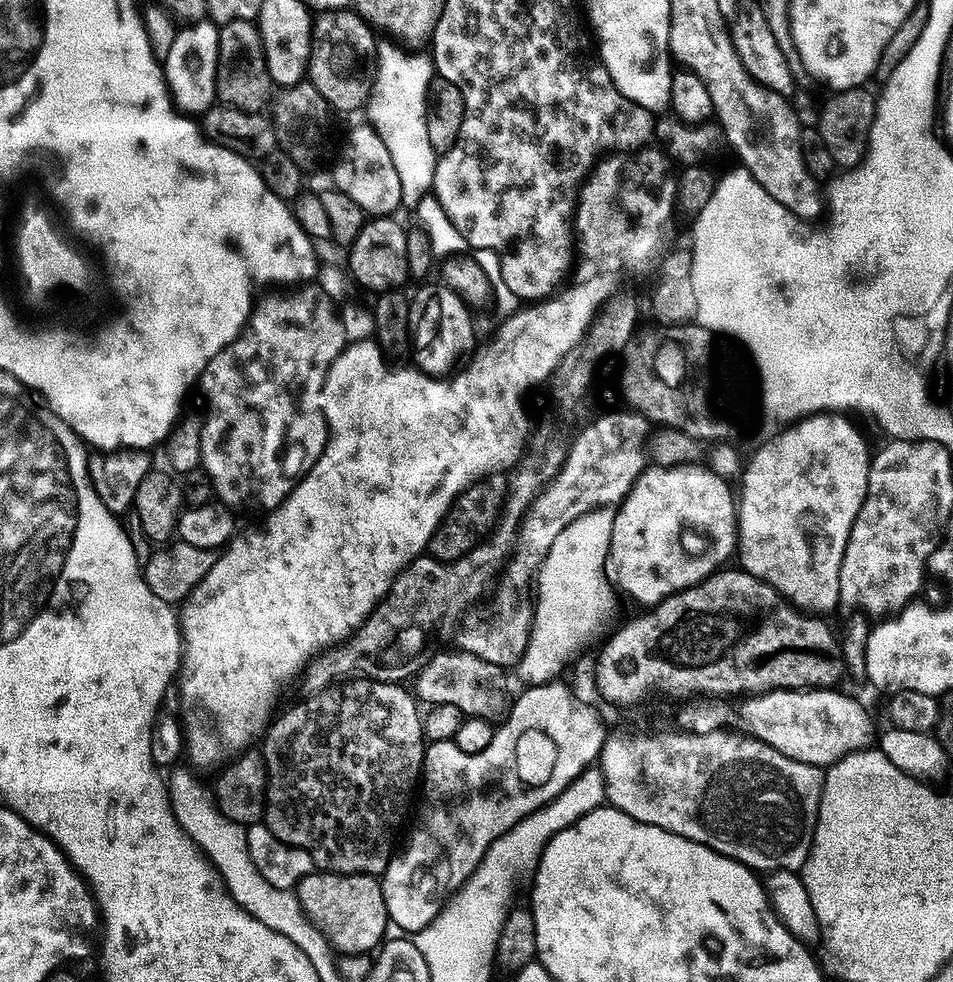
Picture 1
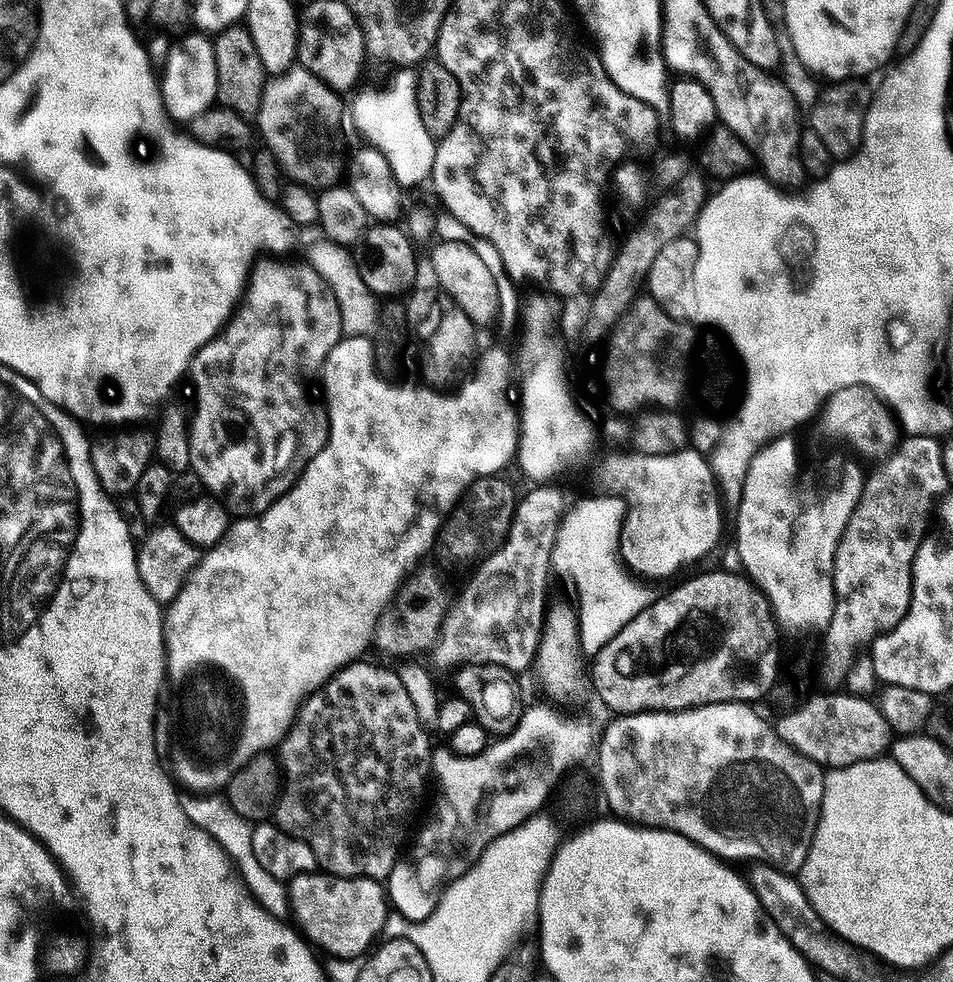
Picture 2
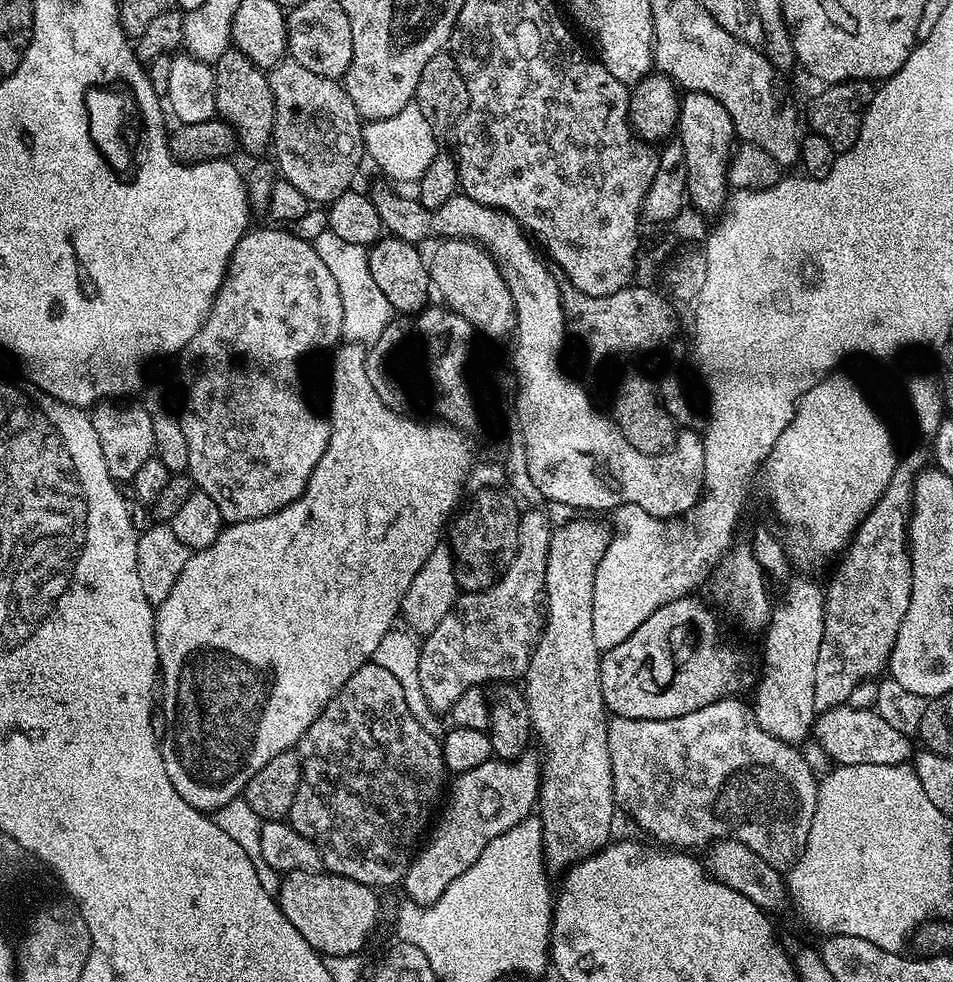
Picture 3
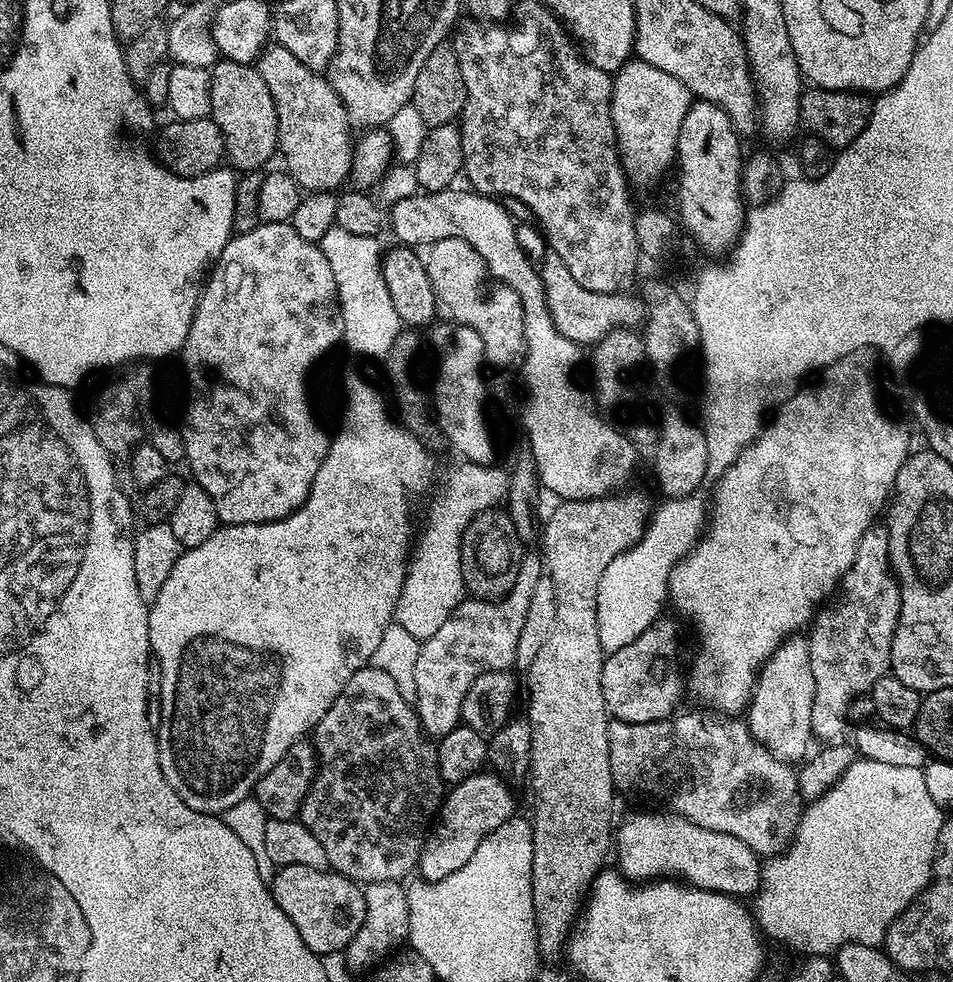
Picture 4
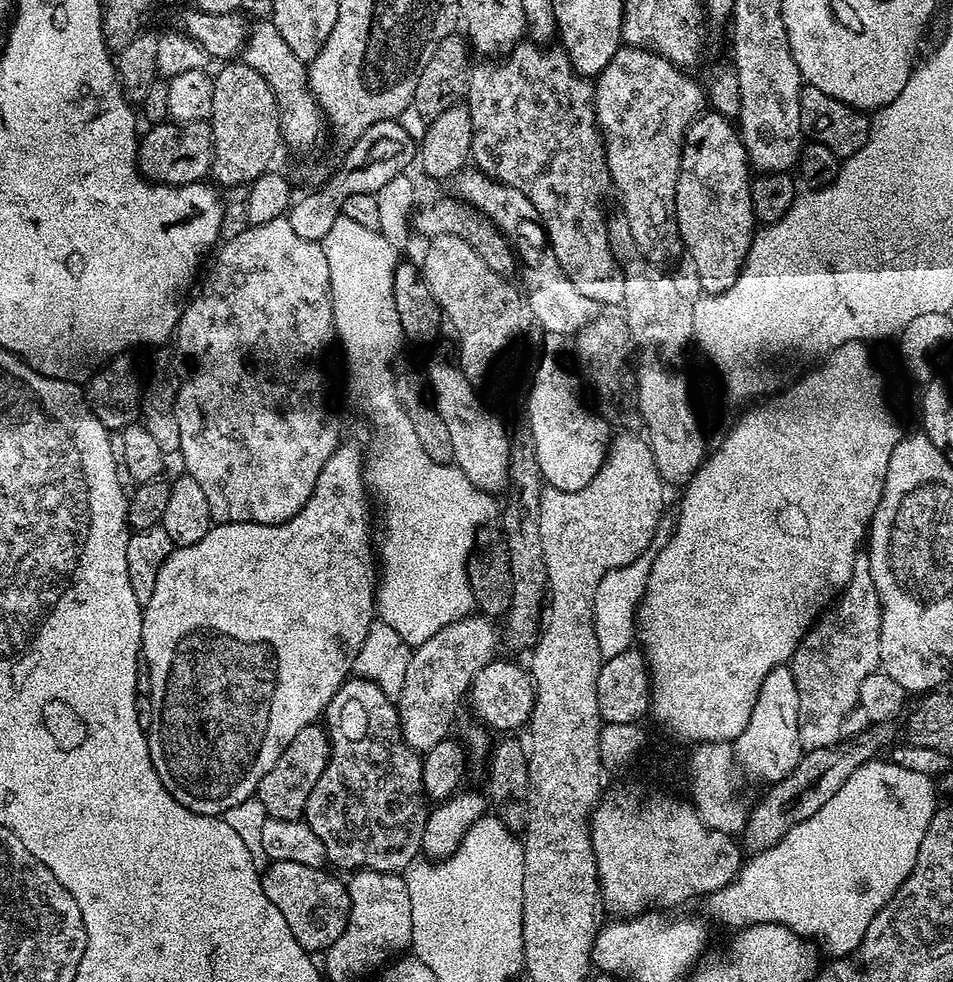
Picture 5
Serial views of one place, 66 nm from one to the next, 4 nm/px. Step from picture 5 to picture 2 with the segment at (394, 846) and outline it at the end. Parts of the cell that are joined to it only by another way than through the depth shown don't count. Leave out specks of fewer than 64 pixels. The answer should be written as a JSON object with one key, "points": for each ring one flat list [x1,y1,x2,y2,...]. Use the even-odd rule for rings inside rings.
{"points":[[353,662,341,668,323,688,316,689,296,713,296,720,288,735,278,745,278,763,282,769,282,789,280,798,274,809,274,822,283,832,306,842,310,850,314,850,314,858,317,865,323,871,331,872,334,876,365,876,371,880,387,881,388,875,394,870,396,863,402,859,400,852,410,840,408,827,424,800,424,791,430,788,432,776,432,754,434,744,428,741,425,725,420,723,418,714,414,710,414,702,410,702,410,694,406,694,406,686,402,686,402,678,399,671,388,668,379,668,376,664,364,664,365,662]]}

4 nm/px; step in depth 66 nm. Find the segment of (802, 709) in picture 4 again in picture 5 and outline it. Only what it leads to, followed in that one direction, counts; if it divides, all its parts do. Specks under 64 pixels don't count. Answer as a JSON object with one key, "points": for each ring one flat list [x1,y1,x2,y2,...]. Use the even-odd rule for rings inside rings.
{"points":[[788,666,774,668,762,682,758,702,746,730,734,742,734,760,756,780,784,780,798,766,802,755,798,728,798,686]]}

